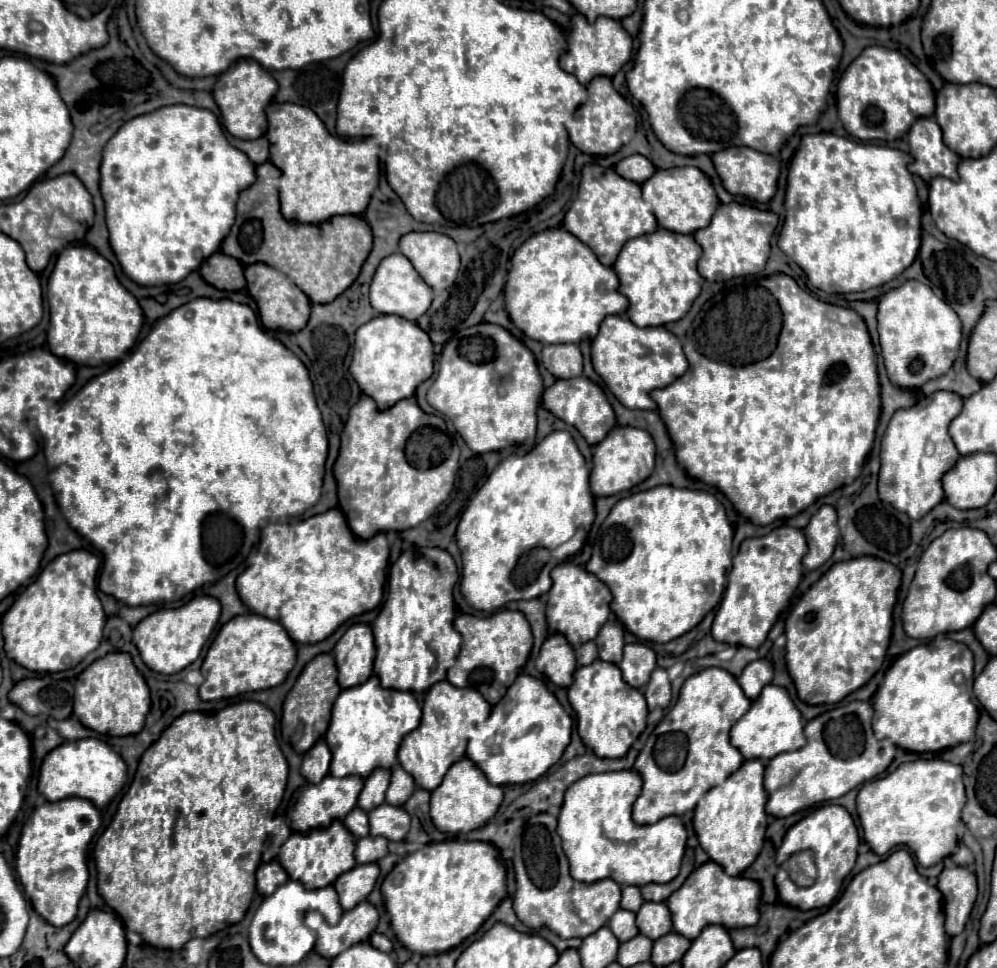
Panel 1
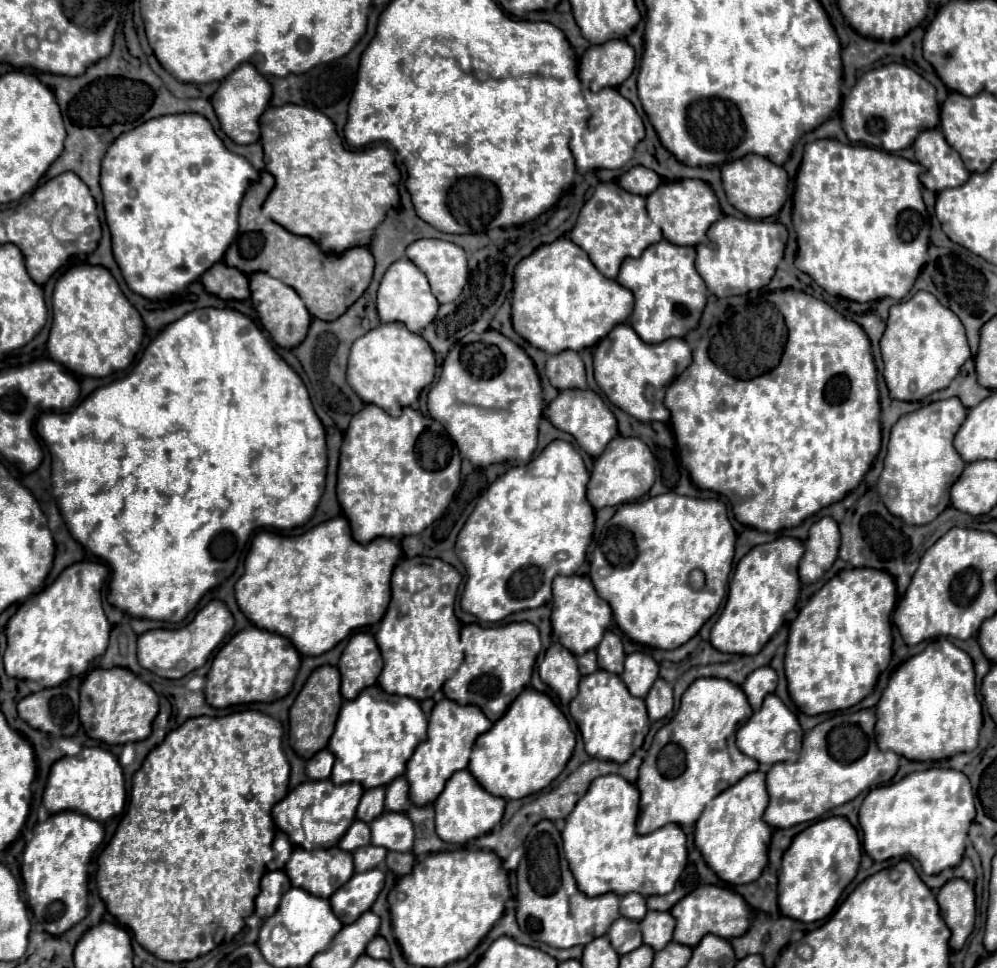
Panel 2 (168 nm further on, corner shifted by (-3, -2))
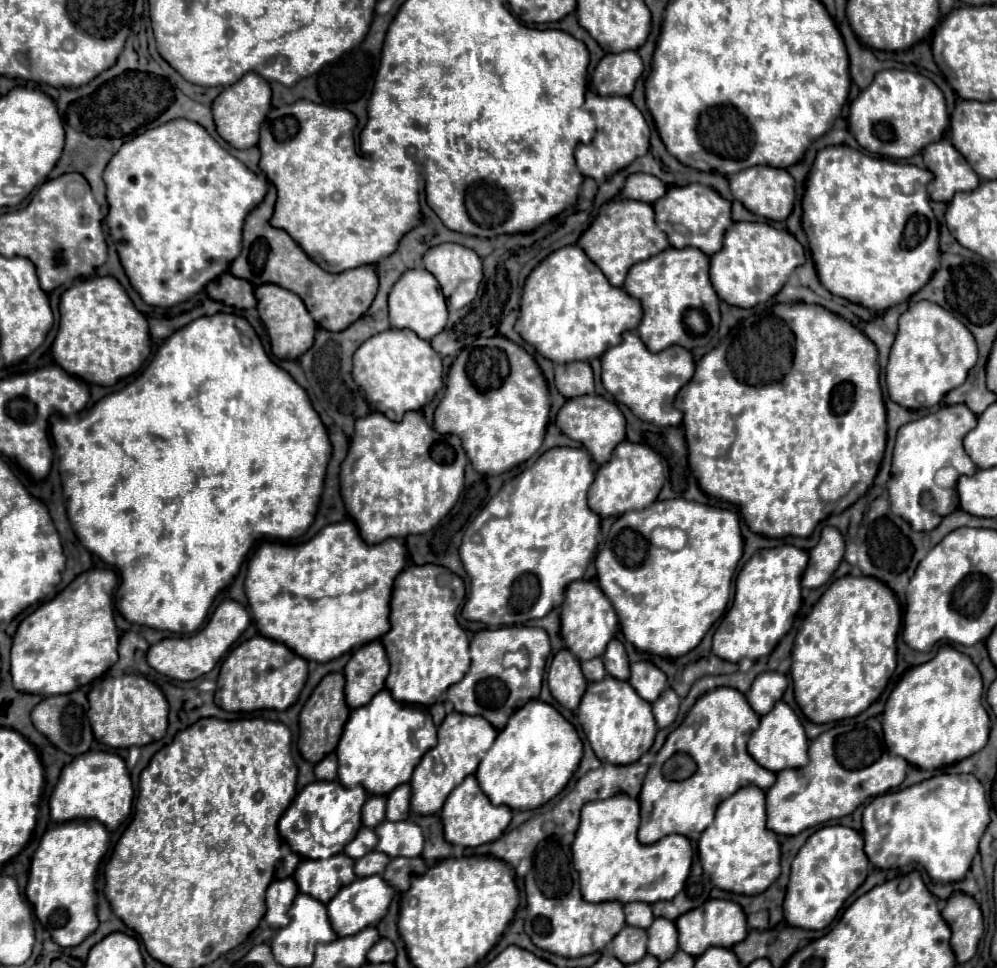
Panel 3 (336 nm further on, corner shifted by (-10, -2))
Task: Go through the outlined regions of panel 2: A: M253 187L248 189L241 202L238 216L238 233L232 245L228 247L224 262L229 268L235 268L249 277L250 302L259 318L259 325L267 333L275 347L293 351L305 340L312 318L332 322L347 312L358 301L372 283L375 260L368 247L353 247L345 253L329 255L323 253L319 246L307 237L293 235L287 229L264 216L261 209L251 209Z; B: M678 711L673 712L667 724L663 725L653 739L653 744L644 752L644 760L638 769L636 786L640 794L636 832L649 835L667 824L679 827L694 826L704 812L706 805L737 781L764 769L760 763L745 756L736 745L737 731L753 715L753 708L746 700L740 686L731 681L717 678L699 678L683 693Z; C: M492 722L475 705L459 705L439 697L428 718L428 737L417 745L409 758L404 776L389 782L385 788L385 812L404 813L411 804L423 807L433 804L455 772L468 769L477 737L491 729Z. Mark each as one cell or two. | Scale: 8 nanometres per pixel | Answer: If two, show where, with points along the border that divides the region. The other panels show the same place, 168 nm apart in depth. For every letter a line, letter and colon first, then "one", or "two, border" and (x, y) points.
A: two, border (248, 276), (253, 272), (266, 272), (282, 280), (300, 298), (311, 318)
B: one
C: two, border (404, 776), (408, 785), (408, 798), (411, 803)

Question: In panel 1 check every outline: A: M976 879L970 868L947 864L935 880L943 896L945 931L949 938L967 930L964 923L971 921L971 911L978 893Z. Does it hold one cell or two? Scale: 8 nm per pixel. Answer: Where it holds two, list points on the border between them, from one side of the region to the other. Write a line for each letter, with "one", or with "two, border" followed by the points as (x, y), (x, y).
A: one

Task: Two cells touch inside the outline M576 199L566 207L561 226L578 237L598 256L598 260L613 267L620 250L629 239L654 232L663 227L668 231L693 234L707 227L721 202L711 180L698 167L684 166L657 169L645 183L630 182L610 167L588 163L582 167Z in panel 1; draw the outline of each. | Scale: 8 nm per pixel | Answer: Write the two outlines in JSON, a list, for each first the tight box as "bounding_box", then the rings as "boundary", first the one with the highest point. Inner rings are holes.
[{"bounding_box":[561,163,659,267],"boundary":[[[595,163],[584,165],[581,173],[580,185],[575,187],[578,197],[572,197],[568,203],[561,226],[588,245],[601,263],[613,267],[626,241],[654,232],[659,228],[657,219],[649,204],[643,201],[641,184],[624,179],[613,168]]]},{"bounding_box":[641,166,721,234],"boundary":[[[684,166],[657,169],[645,183],[641,183],[643,201],[649,204],[657,219],[657,225],[668,231],[693,234],[707,227],[721,202],[711,180],[698,167]]]}]

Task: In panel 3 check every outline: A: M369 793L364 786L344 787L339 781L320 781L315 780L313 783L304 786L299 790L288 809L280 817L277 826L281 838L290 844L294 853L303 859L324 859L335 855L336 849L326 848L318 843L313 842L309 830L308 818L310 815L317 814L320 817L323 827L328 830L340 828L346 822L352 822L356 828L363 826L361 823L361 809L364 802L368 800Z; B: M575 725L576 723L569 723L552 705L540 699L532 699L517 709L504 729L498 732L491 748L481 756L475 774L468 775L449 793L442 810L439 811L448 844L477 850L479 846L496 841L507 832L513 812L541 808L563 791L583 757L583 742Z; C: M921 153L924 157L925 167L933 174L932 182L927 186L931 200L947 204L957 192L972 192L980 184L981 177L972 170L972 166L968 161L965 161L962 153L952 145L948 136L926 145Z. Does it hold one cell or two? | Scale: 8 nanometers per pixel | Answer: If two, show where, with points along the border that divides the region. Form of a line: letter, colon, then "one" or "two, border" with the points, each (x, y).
A: one
B: two, border (475, 774), (475, 779), (481, 790), (493, 804), (506, 804), (513, 811)
C: one

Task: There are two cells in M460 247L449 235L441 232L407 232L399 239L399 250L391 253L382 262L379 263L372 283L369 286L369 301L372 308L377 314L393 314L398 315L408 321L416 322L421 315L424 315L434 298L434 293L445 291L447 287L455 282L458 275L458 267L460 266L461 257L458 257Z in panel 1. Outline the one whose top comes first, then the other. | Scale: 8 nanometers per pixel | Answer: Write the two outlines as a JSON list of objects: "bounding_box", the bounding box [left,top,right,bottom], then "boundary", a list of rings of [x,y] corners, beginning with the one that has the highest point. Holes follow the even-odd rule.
[{"bounding_box":[399,232,461,293],"boundary":[[[407,232],[399,239],[399,250],[412,263],[418,275],[424,279],[434,293],[445,291],[455,282],[458,275],[461,257],[458,257],[460,247],[449,235],[441,232]]]},{"bounding_box":[368,253,434,322],"boundary":[[[391,253],[382,259],[373,276],[368,298],[377,314],[398,315],[408,321],[416,322],[430,308],[434,298],[433,290],[402,253]]]}]

